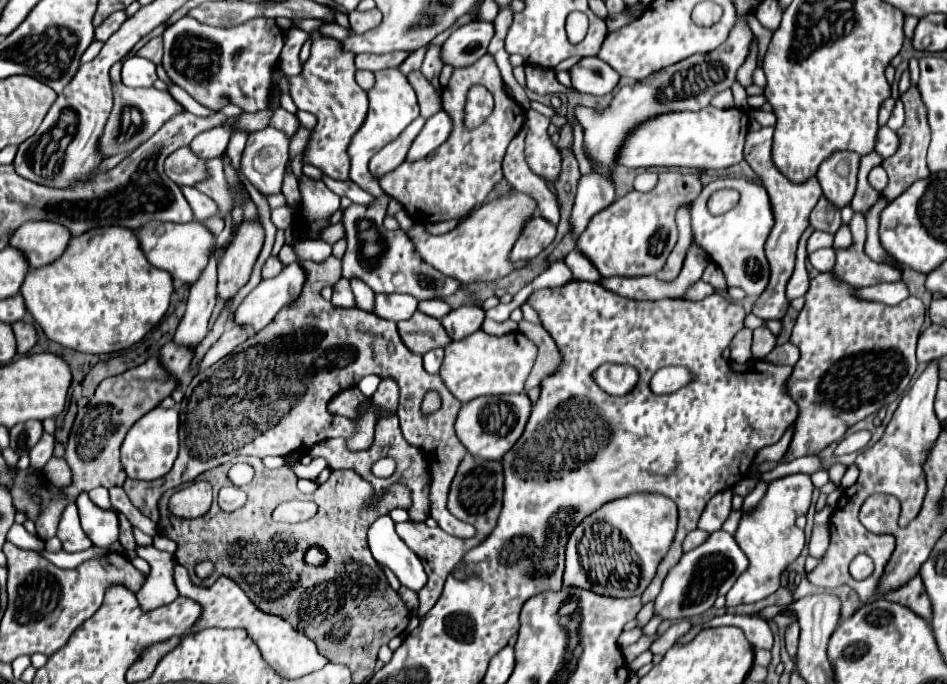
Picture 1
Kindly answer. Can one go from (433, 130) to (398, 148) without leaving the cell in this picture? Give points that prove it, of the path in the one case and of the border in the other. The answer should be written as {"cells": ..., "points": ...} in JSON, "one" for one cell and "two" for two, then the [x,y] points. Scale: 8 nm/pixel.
{"cells":"two","points":[[406,160],[414,139],[418,137],[427,120]]}

